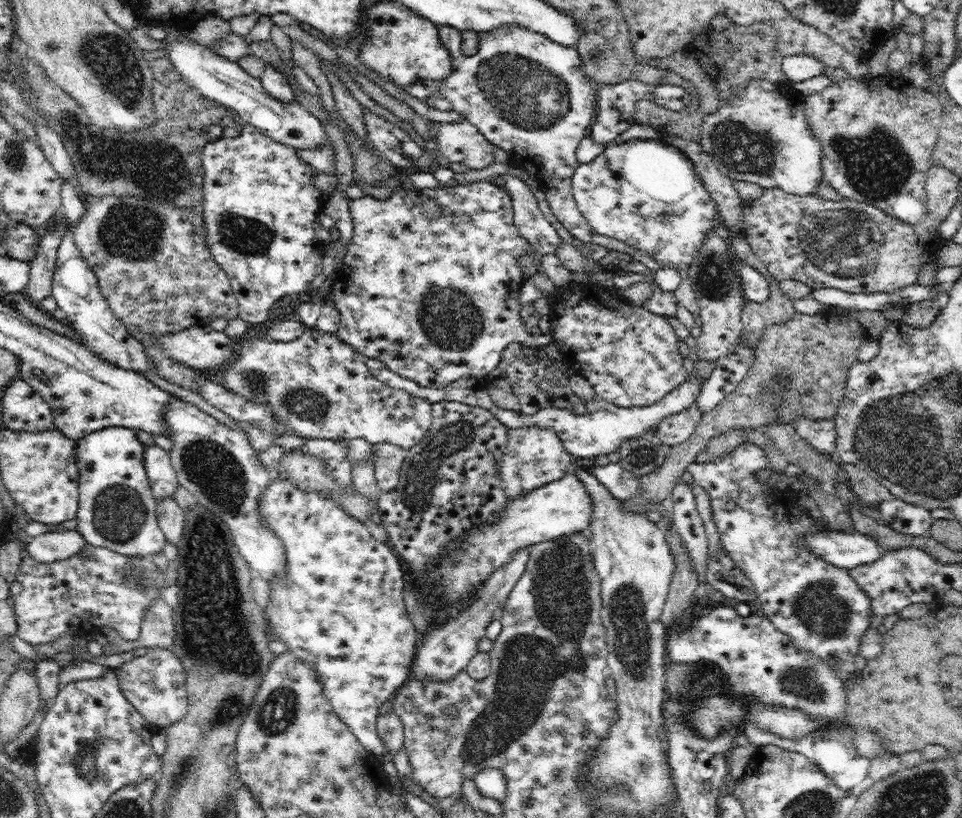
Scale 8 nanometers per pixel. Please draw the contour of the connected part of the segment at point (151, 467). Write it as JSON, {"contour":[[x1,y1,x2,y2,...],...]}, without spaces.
{"contour":[[144,444,144,468,154,496,157,499,173,498,179,482,168,452,156,444]]}

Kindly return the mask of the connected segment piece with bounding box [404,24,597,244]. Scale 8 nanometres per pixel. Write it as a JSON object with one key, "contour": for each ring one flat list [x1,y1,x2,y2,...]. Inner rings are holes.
{"contour":[[507,24,507,26,496,28,496,31,493,32,479,33,479,38,480,44,478,44,478,50,476,50,472,56,463,56,456,68,454,68,451,74,445,79,438,81,435,81,434,79,417,80,415,83,412,83,405,88,405,93,422,101,425,101,428,96,434,96,437,93,446,98,446,100,452,104,452,110,454,110,454,112,461,114,493,145,503,148,509,154,510,162,514,164,514,167,524,169,530,176,536,178,539,188,545,193,551,211,556,215,556,218,558,218,560,223,569,230,570,235,585,244,592,244,593,229,590,227,590,224,588,224,588,221,584,218,584,215,580,212,580,209,576,204,576,199,574,199,573,192,571,191,571,184,574,171,578,168,580,163,578,162,578,159,576,159,576,148,578,148,580,141,588,136,589,127,593,123,595,112,597,111,597,86,595,86,593,81,585,75,577,48,575,46,568,47,563,44,558,44,544,35,528,31,524,27,518,27,518,24]]}

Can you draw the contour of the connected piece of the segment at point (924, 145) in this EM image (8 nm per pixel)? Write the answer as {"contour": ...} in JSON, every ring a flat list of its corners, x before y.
{"contour":[[877,73,871,76,860,77,858,79,848,77,840,82,832,81,826,88,823,88,816,94,807,96,803,102,804,115,806,115,806,123,812,129,812,135,822,143,822,174,823,180,828,181,832,188,836,189,842,198,858,201,870,205,876,205,886,214,901,219,902,222,912,224,918,227,928,212,926,212,926,189,928,169,932,166,932,151,936,146,939,135,939,126,942,122,942,104,938,99,935,90,918,88,907,82,903,77,889,76,883,73]]}

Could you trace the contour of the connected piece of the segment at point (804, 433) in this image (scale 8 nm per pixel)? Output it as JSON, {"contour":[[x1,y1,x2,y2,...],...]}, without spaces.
{"contour":[[798,416,798,420,792,422,792,426,800,437,806,439,820,453,828,457,835,454,837,432,834,419,810,420,805,416]]}

